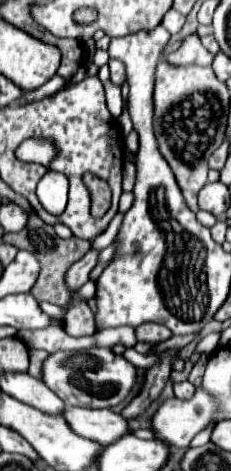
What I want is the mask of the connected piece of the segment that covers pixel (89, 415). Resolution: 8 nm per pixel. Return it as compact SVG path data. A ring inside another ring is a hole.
M67 408L63 418L79 436L91 438L105 446L117 442L117 438L123 438L123 434L131 434L127 420L113 410Z

